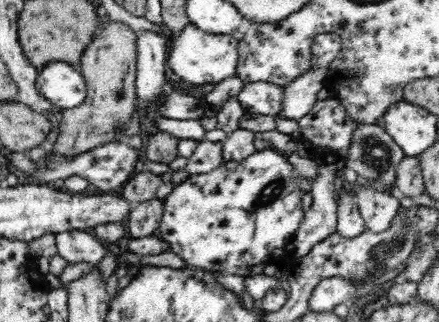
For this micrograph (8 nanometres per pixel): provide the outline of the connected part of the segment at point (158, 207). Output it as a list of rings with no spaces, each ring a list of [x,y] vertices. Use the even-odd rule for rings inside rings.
[[[156,196],[137,204],[126,221],[128,237],[156,236],[163,212],[165,199]]]

